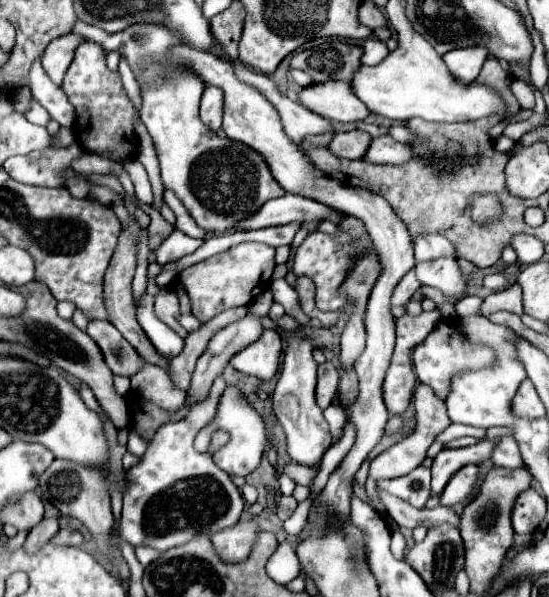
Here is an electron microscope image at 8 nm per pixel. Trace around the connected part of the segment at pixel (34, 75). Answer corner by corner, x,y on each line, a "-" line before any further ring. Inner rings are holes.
40,59
35,61
35,65
31,67
29,71
29,79
27,79
31,91
33,91
33,97
49,111
49,115
61,123
61,127
73,127
75,123
75,111
73,111
73,105
69,103
65,91
51,83
51,79
47,79
47,73
43,71

